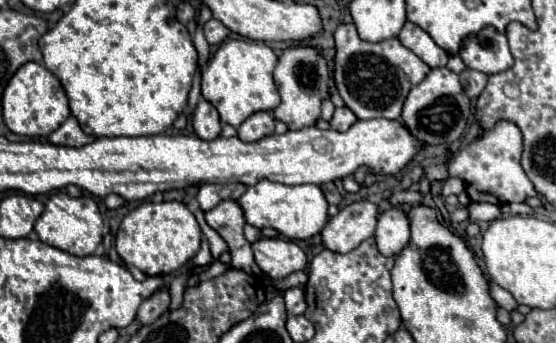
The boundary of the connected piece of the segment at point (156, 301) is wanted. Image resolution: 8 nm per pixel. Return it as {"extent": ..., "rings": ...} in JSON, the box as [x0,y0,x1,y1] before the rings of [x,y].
{"extent":[137,287,171,325],"rings":[[[163,287],[141,303],[141,307],[137,311],[137,319],[141,321],[141,325],[149,325],[149,323],[157,321],[169,309],[169,303],[171,303],[169,287]]]}

